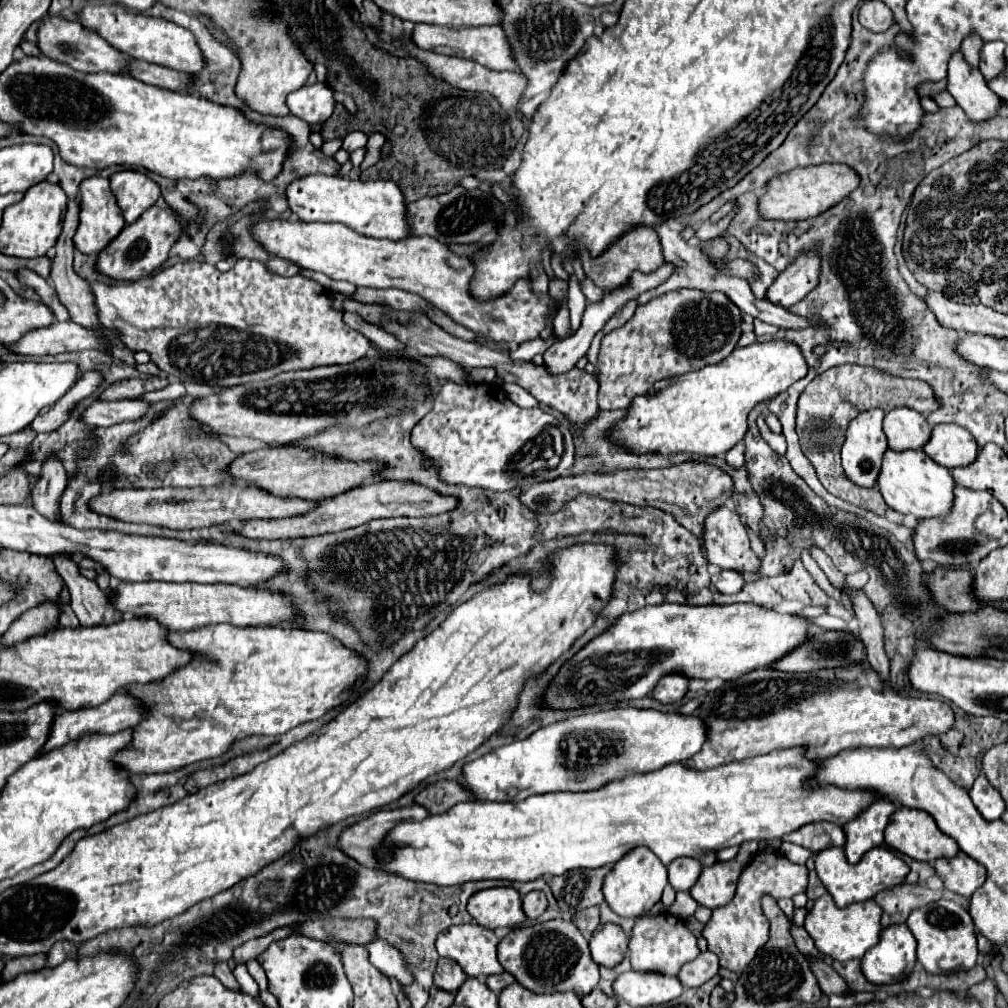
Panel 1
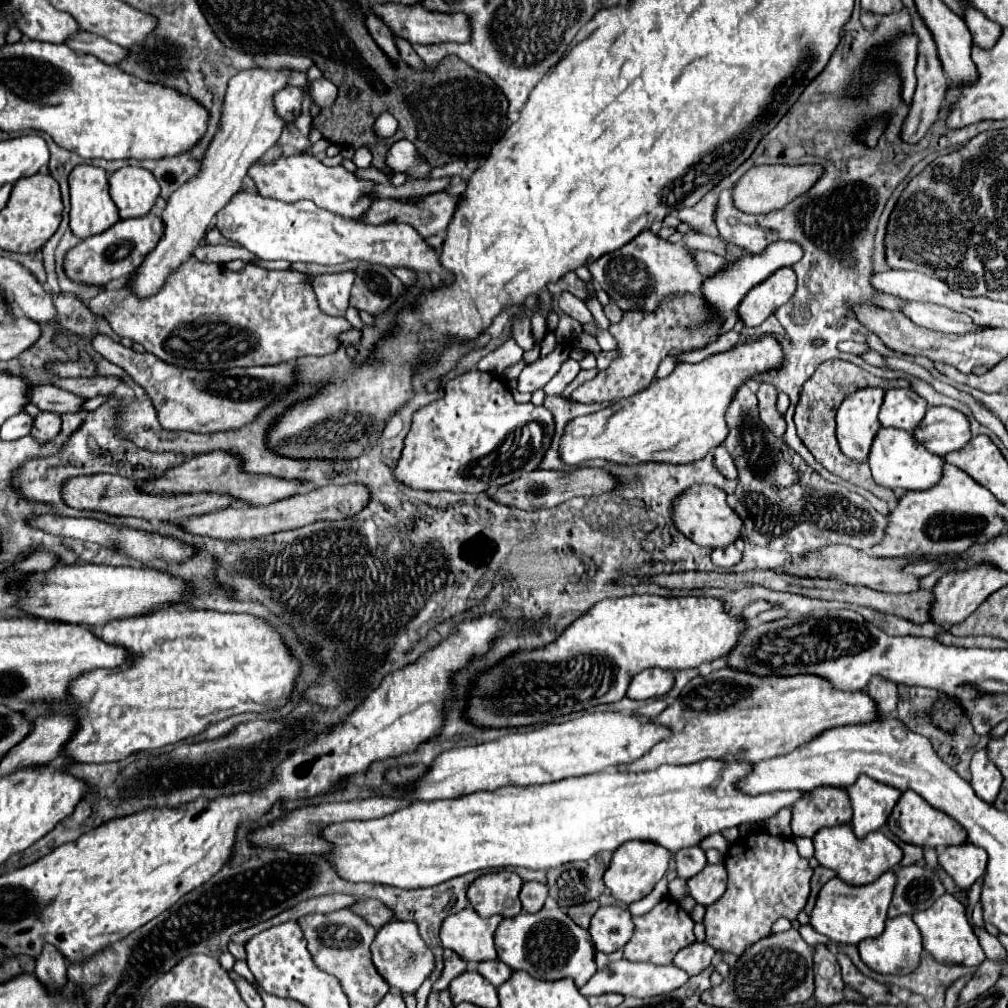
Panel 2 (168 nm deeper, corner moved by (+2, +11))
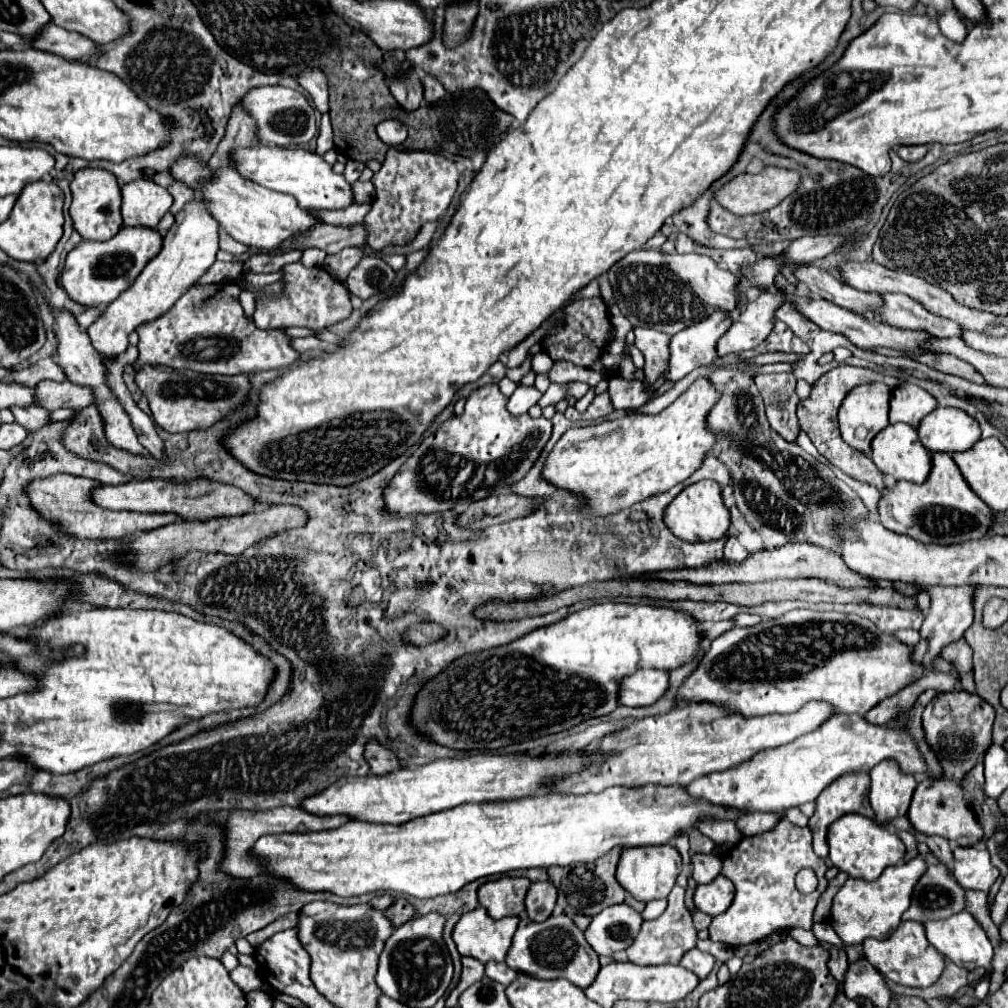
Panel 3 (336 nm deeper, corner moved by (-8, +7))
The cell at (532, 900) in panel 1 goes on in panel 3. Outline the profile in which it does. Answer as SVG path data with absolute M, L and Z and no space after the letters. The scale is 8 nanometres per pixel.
M550 881L532 883L526 895L526 915L532 921L546 921L556 905L556 889Z

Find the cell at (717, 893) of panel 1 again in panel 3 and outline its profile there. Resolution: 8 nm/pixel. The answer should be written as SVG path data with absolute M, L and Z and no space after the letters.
M718 875L708 885L698 885L694 893L696 909L710 917L724 913L730 907L732 899L734 899L734 885L724 875Z

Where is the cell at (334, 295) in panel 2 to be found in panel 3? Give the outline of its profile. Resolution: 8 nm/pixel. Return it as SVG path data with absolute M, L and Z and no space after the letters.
M290 263L282 267L282 289L278 293L266 293L264 287L252 287L250 283L240 281L244 291L254 293L256 309L254 309L254 325L258 329L280 329L280 327L308 327L308 329L324 329L332 323L346 319L352 311L350 295L342 287L340 281L332 279L330 273L322 267L304 267L302 263Z

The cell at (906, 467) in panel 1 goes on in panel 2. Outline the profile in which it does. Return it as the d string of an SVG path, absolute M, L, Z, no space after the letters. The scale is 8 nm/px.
M880 429L880 433L874 437L868 465L872 469L872 477L878 485L892 489L900 495L908 491L926 491L932 489L944 471L944 459L936 457L934 453L928 453L924 445L920 445L912 433L904 429Z

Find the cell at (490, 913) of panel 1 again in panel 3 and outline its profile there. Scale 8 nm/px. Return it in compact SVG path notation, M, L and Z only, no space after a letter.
M502 877L480 885L478 901L484 909L488 909L488 915L494 919L522 915L528 887L530 881L526 877Z

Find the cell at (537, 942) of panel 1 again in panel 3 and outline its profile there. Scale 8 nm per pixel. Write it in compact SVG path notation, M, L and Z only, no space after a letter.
M558 915L550 917L542 923L534 923L528 917L524 917L518 925L518 931L514 935L512 947L506 955L506 963L526 975L534 975L538 979L568 979L576 987L586 989L592 985L594 977L600 971L598 955L586 945L584 933L574 925L574 921L568 915Z

